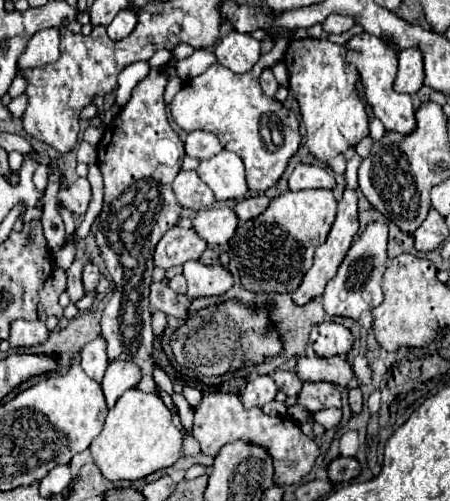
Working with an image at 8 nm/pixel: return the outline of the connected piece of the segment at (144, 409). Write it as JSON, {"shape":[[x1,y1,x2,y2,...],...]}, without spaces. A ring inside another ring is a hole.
{"shape":[[131,389,119,397,113,409,109,409,103,431,93,439,89,451,105,479,135,481,177,463,181,457,181,431,173,427,171,411,155,393]]}

